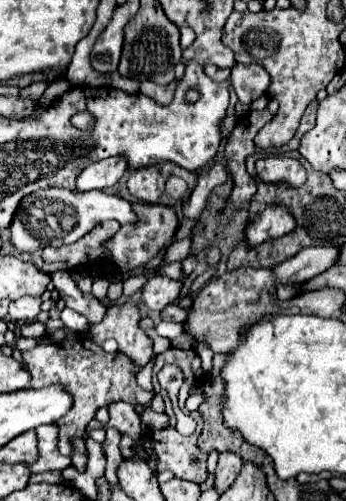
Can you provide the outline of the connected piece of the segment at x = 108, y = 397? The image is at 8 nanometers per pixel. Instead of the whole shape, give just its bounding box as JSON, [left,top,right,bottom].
[22,333,152,457]

